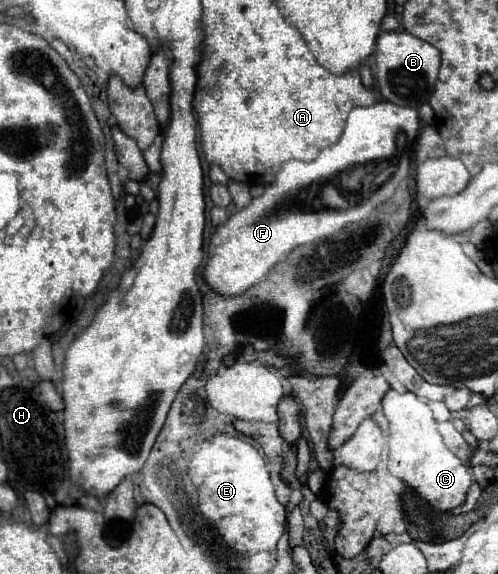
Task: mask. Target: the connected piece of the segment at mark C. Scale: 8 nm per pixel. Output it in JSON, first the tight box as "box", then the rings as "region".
{"box":[383,390,473,512],"region":[[[391,390],[383,400],[383,408],[391,424],[389,472],[403,480],[409,488],[413,488],[433,508],[441,512],[451,512],[459,508],[467,500],[467,494],[473,486],[471,468],[445,446],[429,406],[411,392],[399,394]]]}

